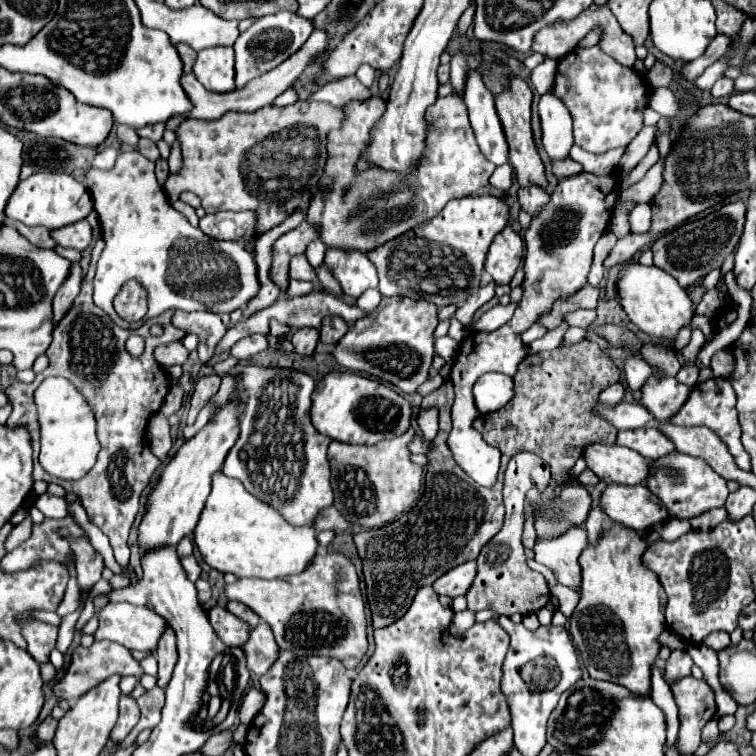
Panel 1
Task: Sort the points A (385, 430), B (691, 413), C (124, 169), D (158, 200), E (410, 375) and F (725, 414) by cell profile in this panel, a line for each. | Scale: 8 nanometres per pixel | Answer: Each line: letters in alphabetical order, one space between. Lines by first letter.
A
B F
C D
E

